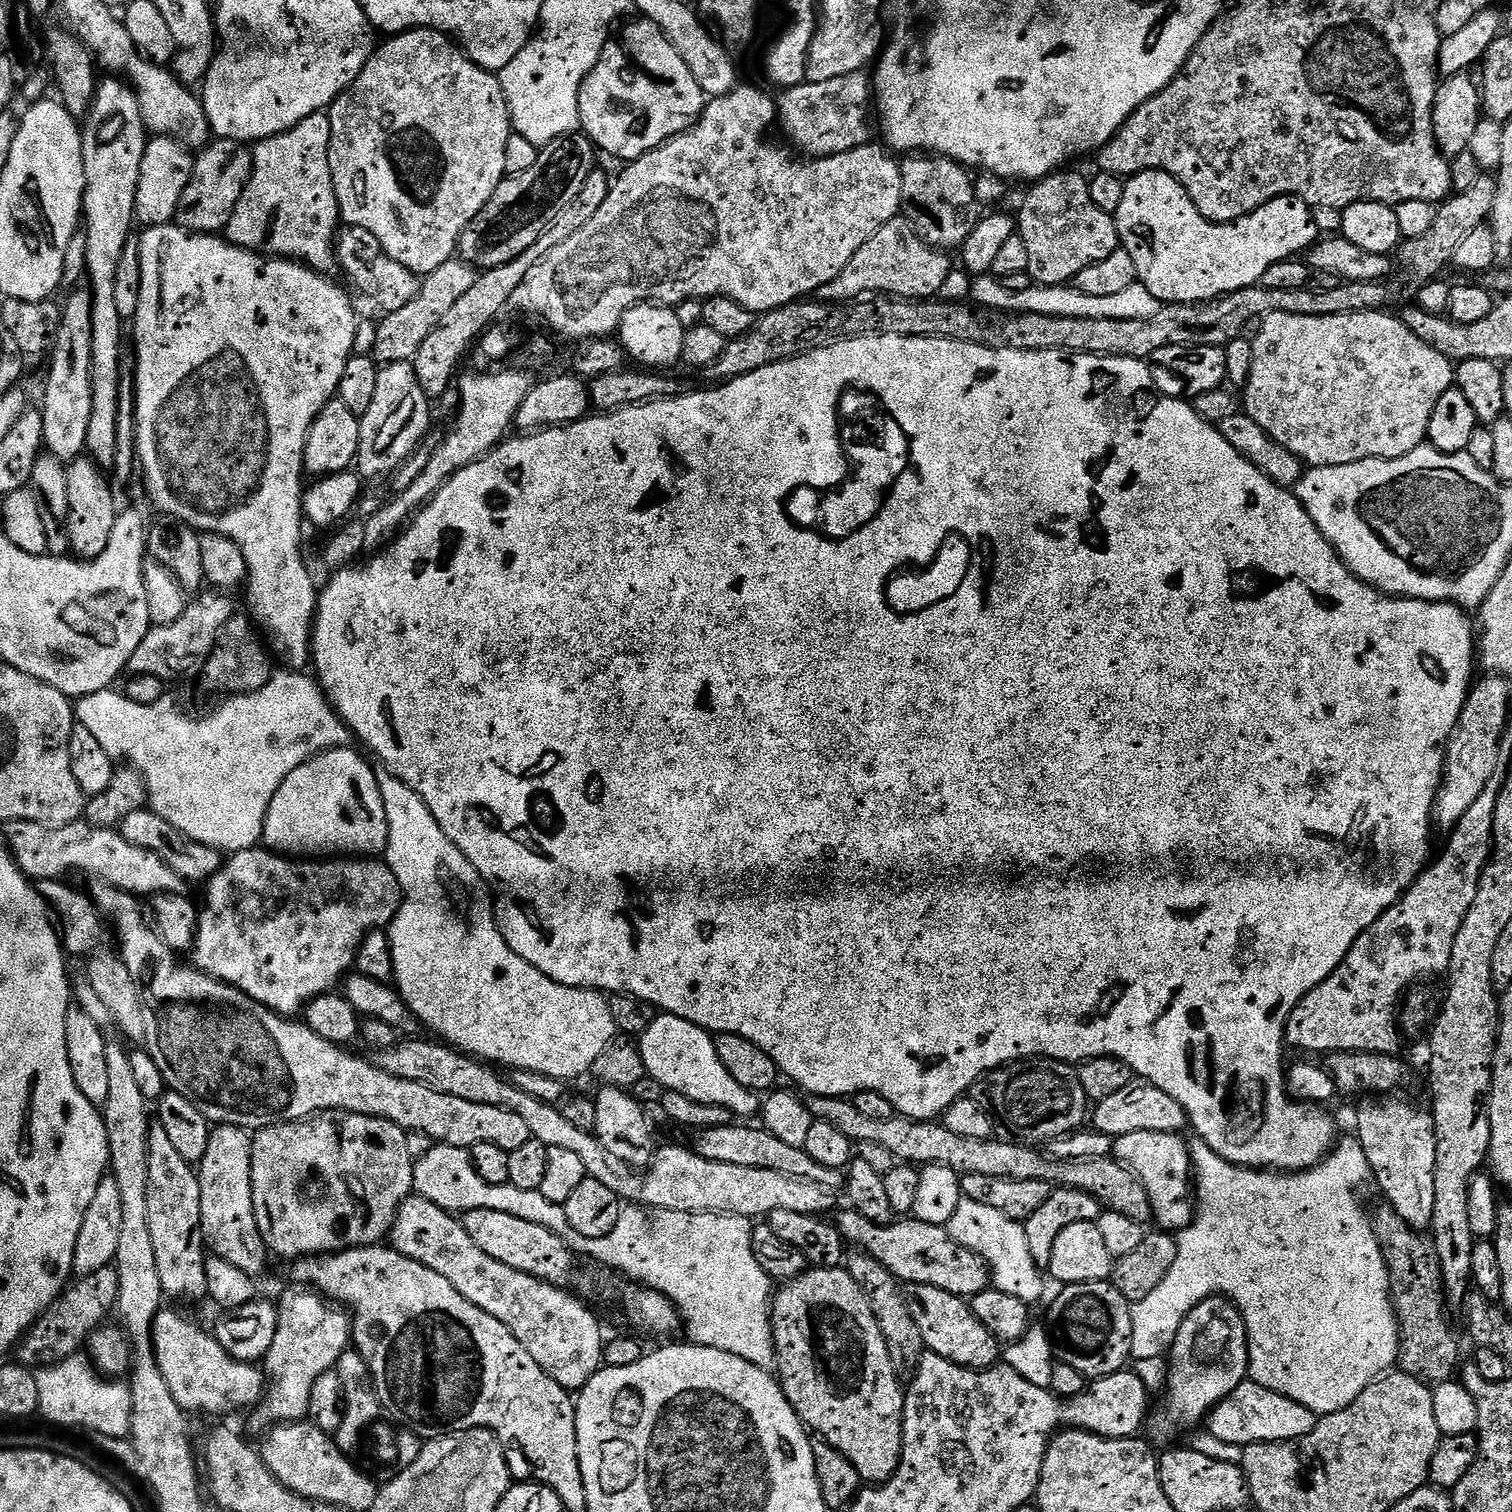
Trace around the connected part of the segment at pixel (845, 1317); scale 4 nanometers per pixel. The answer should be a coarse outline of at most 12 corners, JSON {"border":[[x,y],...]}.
{"border":[[843,1267],[775,1289],[780,1389],[887,1484],[905,1389]]}

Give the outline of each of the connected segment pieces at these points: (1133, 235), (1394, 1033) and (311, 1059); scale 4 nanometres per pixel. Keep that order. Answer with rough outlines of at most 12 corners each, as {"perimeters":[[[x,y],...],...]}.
{"perimeters":[[[1165,172],[1114,214],[1139,283],[1204,304],[1307,253],[1318,220],[1279,196],[1214,224]],[[1497,789],[1290,1014],[1304,1052],[1399,1053],[1402,997],[1447,973]],[[96,882],[146,1051],[213,1125],[325,1112],[513,1152],[510,1110],[398,1078],[191,963]]]}

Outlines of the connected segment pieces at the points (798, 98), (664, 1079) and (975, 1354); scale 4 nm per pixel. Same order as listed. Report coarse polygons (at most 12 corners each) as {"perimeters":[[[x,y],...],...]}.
{"perimeters":[[[867,71],[795,84],[779,127],[805,157],[873,143]],[[660,1014],[639,1037],[648,1076],[694,1102],[757,1115],[713,1033]],[[909,1284],[925,1349],[959,1368],[997,1367],[999,1340],[971,1303]]]}

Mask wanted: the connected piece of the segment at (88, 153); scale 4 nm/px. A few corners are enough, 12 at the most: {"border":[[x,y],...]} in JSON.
{"border":[[97,83],[82,124],[94,407],[86,452],[118,454],[118,262],[150,139],[136,89]]}

